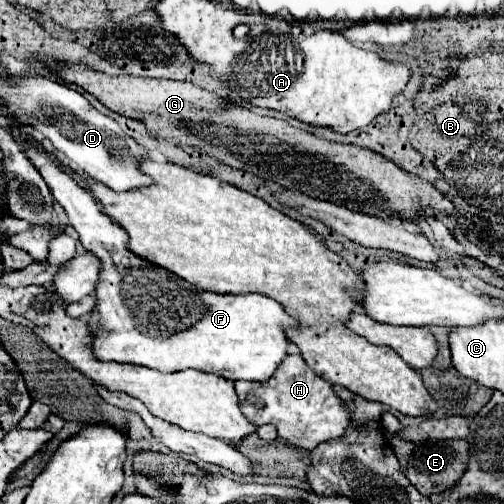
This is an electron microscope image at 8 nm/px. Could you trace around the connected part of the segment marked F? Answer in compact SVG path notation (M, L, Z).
M15 119L9 121L9 131L15 141L25 147L31 163L39 167L53 197L65 209L69 225L77 231L81 245L101 261L95 289L97 305L87 319L93 335L93 353L99 361L133 363L163 373L195 369L229 381L245 379L265 383L275 373L287 355L289 339L285 327L297 325L275 299L257 293L217 295L197 291L175 273L153 267L133 255L125 245L127 233L101 211L97 201L85 193L71 175L59 169L59 161L55 153L49 151L49 145L29 141L23 125Z

